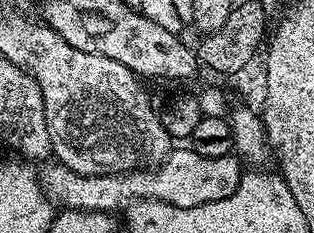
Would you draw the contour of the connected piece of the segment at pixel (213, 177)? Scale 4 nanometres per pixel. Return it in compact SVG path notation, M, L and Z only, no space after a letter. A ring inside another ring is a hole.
M184 148L172 149L171 153L154 169L133 170L130 174L102 174L101 176L85 176L73 172L67 166L52 164L43 170L43 190L56 202L56 207L65 210L101 210L104 212L122 211L126 203L136 198L152 198L165 204L173 204L177 208L197 208L197 204L209 204L213 200L225 200L239 186L239 179L245 173L239 158L227 154L217 159L201 156L197 151Z

